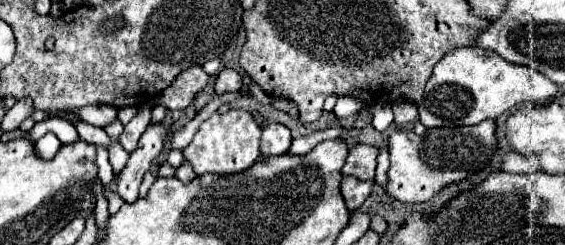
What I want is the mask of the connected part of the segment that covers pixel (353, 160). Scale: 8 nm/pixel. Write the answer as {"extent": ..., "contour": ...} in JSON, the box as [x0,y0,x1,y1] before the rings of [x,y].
{"extent":[342,145,380,179],"contour":[[[356,145],[354,149],[350,149],[350,155],[342,167],[342,173],[354,175],[358,179],[374,179],[378,151],[380,149],[374,145]]]}

